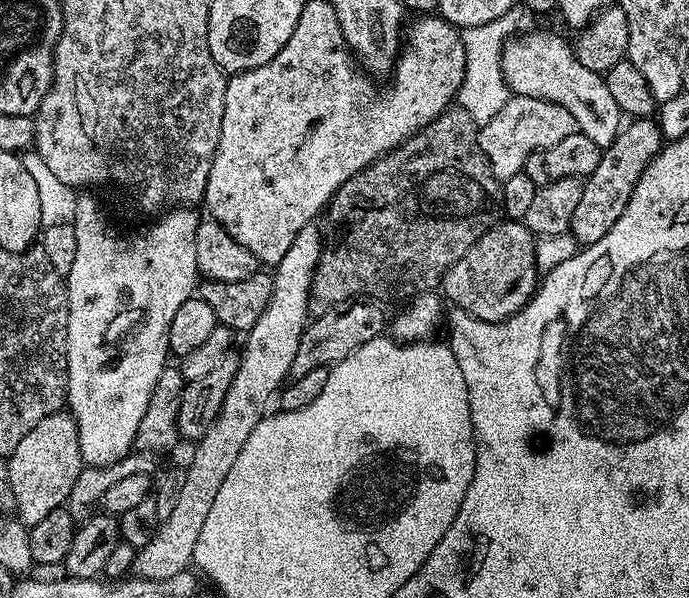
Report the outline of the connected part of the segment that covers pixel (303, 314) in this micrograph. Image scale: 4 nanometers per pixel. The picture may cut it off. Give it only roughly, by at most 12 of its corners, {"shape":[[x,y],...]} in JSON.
{"shape":[[321,229],[298,230],[243,337],[222,410],[178,503],[136,553],[139,579],[193,567],[246,438],[289,379],[310,320]]}

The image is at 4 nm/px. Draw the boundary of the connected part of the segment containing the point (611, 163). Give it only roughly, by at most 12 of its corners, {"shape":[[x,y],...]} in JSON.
{"shape":[[636,118],[583,181],[570,235],[587,246],[622,218],[660,153],[660,126]]}

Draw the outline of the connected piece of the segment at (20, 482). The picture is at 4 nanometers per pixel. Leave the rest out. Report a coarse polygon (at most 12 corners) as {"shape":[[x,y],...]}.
{"shape":[[71,411],[42,418],[7,457],[16,515],[65,507],[82,458]]}

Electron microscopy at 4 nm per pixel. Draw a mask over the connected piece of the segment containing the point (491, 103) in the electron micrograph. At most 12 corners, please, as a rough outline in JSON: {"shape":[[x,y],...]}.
{"shape":[[517,6],[463,29],[458,107],[490,122],[510,93],[502,50],[526,17]]}

